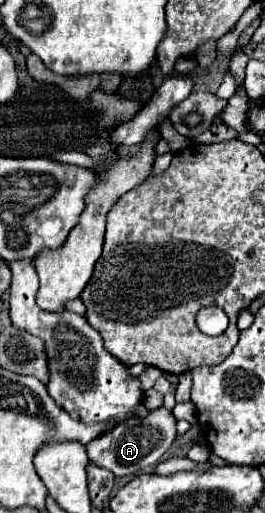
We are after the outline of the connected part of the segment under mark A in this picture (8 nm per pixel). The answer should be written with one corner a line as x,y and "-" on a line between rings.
159,408
157,412
153,410
145,418
135,416
135,418
127,420
127,422
119,424
117,428
113,428
113,432
107,432
105,436
91,440
85,446
89,462
111,470
117,478
121,478
121,476
135,476
141,470
157,464
161,460
161,456
173,446
173,438
177,434
175,422
177,422
175,416
169,410
165,410
165,408

